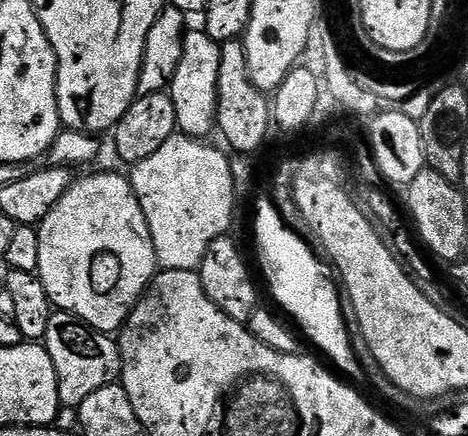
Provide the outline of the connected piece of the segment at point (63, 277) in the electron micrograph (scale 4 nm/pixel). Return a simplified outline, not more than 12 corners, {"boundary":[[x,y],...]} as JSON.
{"boundary":[[120,174],[77,177],[38,224],[57,311],[116,332],[156,277]]}

